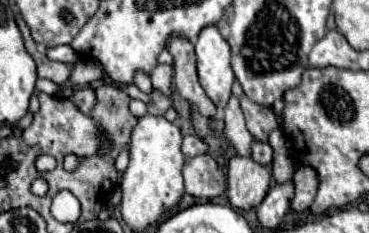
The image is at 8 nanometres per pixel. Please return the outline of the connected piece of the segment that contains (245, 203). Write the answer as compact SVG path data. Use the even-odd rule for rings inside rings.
M231 157L227 165L227 199L235 209L255 209L267 195L271 175L251 157Z

